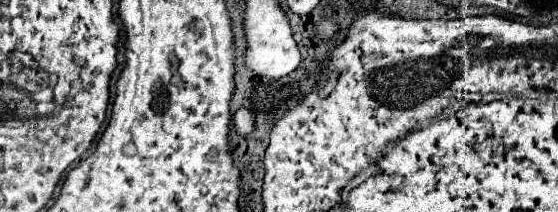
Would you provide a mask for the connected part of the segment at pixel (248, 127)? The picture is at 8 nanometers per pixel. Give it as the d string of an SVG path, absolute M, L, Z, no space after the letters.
M241 107L235 113L235 131L237 131L237 135L247 137L253 129L255 129L255 115L253 115L253 111Z

